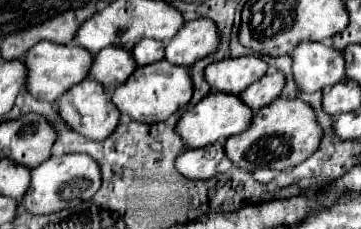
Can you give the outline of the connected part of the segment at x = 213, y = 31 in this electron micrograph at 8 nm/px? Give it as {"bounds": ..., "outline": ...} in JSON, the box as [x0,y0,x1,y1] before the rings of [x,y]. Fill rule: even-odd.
{"bounds":[165,18,221,68],"outline":[[[197,18],[187,22],[165,46],[165,58],[177,66],[191,68],[197,60],[219,50],[221,34],[213,20]]]}

